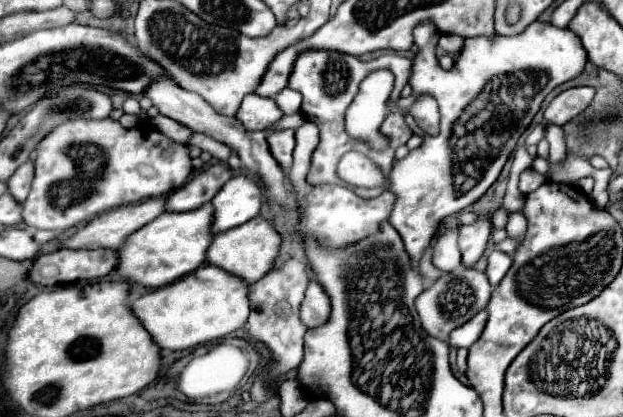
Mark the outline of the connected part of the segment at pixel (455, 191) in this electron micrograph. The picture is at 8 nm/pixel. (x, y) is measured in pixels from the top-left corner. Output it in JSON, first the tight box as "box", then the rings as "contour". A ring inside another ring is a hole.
{"box":[389,20,587,268],"contour":[[[537,20],[517,36],[493,36],[493,38],[477,36],[477,38],[465,40],[465,46],[459,52],[459,60],[455,62],[453,70],[445,72],[439,66],[435,56],[435,42],[438,40],[438,35],[434,34],[440,34],[435,25],[432,22],[423,22],[413,34],[415,34],[415,46],[417,46],[417,58],[413,64],[413,96],[401,98],[399,104],[403,108],[403,118],[409,124],[409,128],[413,128],[413,132],[423,136],[425,140],[419,148],[411,150],[407,158],[393,164],[393,170],[389,176],[391,178],[389,190],[397,196],[397,200],[395,200],[395,208],[391,212],[389,222],[401,234],[405,250],[411,258],[411,264],[413,268],[417,268],[423,252],[429,248],[433,236],[439,230],[439,224],[445,218],[471,206],[489,190],[489,186],[501,174],[519,136],[525,132],[525,128],[531,124],[533,116],[541,108],[545,96],[555,86],[571,78],[577,78],[583,72],[587,64],[587,52],[581,46],[579,36],[575,36],[569,28],[557,28],[553,24],[545,24]],[[423,94],[433,96],[439,104],[441,128],[437,136],[425,134],[415,124],[413,116],[409,116],[407,112],[409,106],[417,100],[417,96],[423,96]]]}

